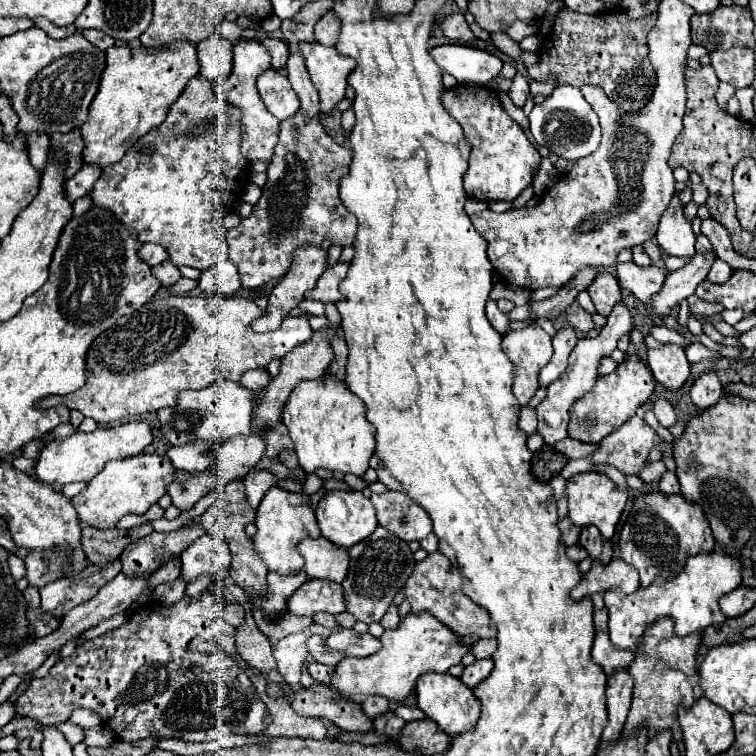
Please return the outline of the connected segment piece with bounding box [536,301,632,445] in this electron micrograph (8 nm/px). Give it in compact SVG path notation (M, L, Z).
M622 301L614 307L614 311L608 315L608 323L602 327L600 335L594 337L594 339L580 339L574 347L574 351L570 353L570 359L568 359L568 369L564 371L564 375L554 381L550 387L548 387L548 395L546 399L536 407L536 413L538 413L538 433L544 437L544 441L548 445L560 441L560 439L566 439L566 427L568 427L568 413L570 413L570 407L584 395L592 389L594 381L598 379L598 363L604 355L610 355L614 349L616 349L616 343L620 337L628 335L632 331L632 315L628 311L628 305Z

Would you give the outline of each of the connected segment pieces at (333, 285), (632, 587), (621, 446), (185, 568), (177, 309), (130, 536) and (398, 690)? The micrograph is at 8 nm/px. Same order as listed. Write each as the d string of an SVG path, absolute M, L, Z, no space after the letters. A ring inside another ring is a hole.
M336 263L334 267L326 269L318 283L316 283L316 289L308 291L306 293L306 299L316 299L316 301L340 301L342 299L342 293L338 291L338 285L340 281L346 277L346 271L348 271L348 263Z
M612 559L608 565L592 563L592 569L582 577L582 581L570 591L574 601L580 601L592 593L622 589L624 593L634 593L638 589L638 573L628 567L622 559Z
M632 415L620 429L616 429L614 433L610 433L608 437L604 437L600 443L598 443L598 449L592 453L592 455L586 455L582 459L574 459L574 461L568 461L566 467L562 469L562 477L564 479L570 479L572 475L578 475L578 473L586 473L586 471L594 471L594 465L612 465L616 467L618 471L622 471L624 475L640 475L640 471L644 469L646 465L646 457L648 457L648 451L654 449L654 447L660 447L662 449L662 457L670 457L672 455L672 445L662 441L654 429L650 429L644 419L640 419L638 415Z
M202 535L190 543L182 553L180 577L190 583L200 575L216 575L220 569L230 567L230 551L226 541L220 541L212 535Z
M168 295L156 297L148 305L138 309L134 315L120 317L116 325L100 333L86 355L86 383L78 391L64 397L46 397L36 403L38 409L50 409L56 405L66 405L68 409L78 409L86 417L92 417L98 423L120 421L124 417L152 413L162 407L176 405L176 397L186 389L204 389L218 379L240 381L242 373L248 369L266 367L272 357L284 357L294 347L306 343L312 337L308 319L286 317L280 329L272 333L254 333L248 329L250 321L264 315L262 309L250 299L244 297L190 297L190 295Z
M148 523L132 527L128 531L110 529L108 533L100 533L100 529L88 529L86 525L82 525L82 549L90 563L106 565L112 563L124 551L124 547L146 535L148 535Z
M408 613L400 621L398 629L384 631L384 635L380 637L382 649L378 653L364 659L342 659L336 665L336 673L332 675L330 687L336 695L356 703L362 703L368 695L382 695L388 701L400 703L410 695L420 675L428 671L446 673L452 665L460 663L462 655L468 653L468 647L462 647L456 641L458 635L452 633L448 627L440 625L430 613Z

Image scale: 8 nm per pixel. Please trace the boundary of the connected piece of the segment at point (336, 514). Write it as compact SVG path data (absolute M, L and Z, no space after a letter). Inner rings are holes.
M340 489L326 491L316 507L316 519L318 519L318 527L322 531L322 537L326 537L334 545L346 547L346 549L364 541L378 527L378 521L374 515L374 505L370 503L370 499L366 499L362 495L362 491L340 491Z

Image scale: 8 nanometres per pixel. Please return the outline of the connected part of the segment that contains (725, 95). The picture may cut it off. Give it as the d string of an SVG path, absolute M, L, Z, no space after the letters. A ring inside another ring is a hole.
M720 83L720 85L718 85L718 89L716 89L716 101L718 101L719 105L722 105L724 111L727 111L728 99L734 95L734 91L736 91L736 89L734 89L732 85L728 85L728 83Z

